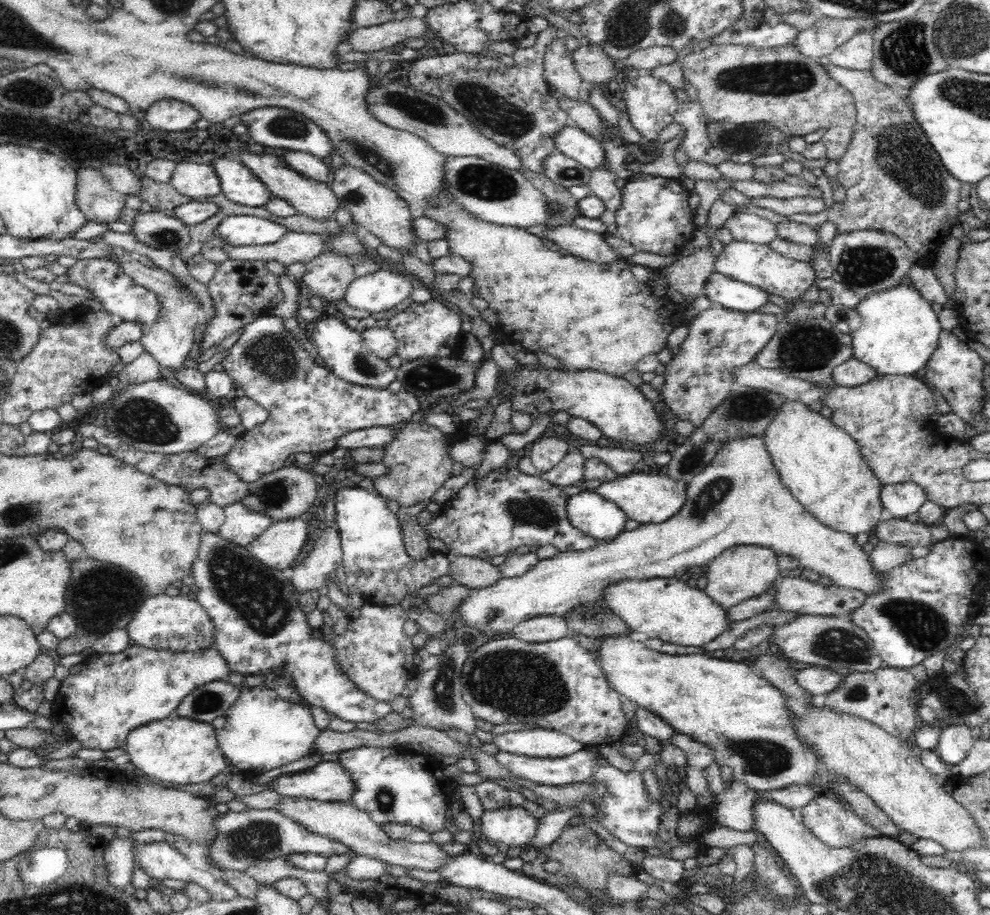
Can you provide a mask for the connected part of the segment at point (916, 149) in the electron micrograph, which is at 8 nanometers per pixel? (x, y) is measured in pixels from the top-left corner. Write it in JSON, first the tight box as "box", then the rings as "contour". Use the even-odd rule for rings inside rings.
{"box":[787,64,962,268],"contour":[[[828,64],[827,66],[823,66],[828,71],[828,75],[834,79],[834,81],[840,83],[840,85],[846,87],[852,95],[854,95],[854,108],[857,112],[857,124],[854,128],[854,135],[852,136],[852,140],[850,140],[850,146],[846,152],[840,156],[836,161],[839,164],[839,173],[837,174],[837,180],[843,185],[846,193],[846,200],[842,200],[842,202],[834,202],[831,207],[824,209],[822,212],[819,212],[817,215],[815,214],[791,214],[787,216],[787,220],[790,222],[797,222],[798,224],[808,225],[816,228],[820,228],[824,222],[827,220],[831,220],[836,224],[837,230],[836,235],[838,233],[843,233],[846,231],[853,231],[854,229],[882,229],[882,231],[886,231],[889,233],[894,233],[894,235],[898,236],[898,238],[902,239],[910,250],[914,250],[917,253],[918,259],[916,263],[921,266],[926,266],[930,268],[934,264],[934,258],[937,255],[937,248],[942,239],[945,239],[947,236],[951,235],[952,227],[959,223],[958,215],[959,210],[957,207],[958,202],[960,202],[960,190],[962,190],[962,181],[954,178],[954,175],[944,167],[942,164],[942,159],[940,159],[940,155],[934,151],[934,147],[932,147],[932,143],[928,141],[928,136],[924,133],[924,130],[921,128],[921,124],[917,122],[917,116],[915,116],[915,112],[912,107],[910,107],[908,92],[904,92],[904,94],[896,94],[896,92],[892,91],[892,88],[887,84],[878,82],[871,70],[848,70],[848,68],[840,68],[840,66],[834,66],[834,64]]]}

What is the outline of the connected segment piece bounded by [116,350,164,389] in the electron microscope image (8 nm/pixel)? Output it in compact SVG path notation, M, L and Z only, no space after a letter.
M145 350L136 360L127 364L118 375L120 382L116 382L116 385L120 389L123 389L128 384L150 382L150 380L158 380L164 376L162 368L156 362L156 359Z

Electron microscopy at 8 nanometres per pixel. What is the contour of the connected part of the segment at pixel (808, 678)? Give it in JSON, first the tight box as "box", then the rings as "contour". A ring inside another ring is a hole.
{"box":[794,665,843,698],"contour":[[[818,665],[794,670],[794,678],[796,678],[798,686],[817,698],[836,688],[843,680],[842,675],[829,670],[828,667]]]}

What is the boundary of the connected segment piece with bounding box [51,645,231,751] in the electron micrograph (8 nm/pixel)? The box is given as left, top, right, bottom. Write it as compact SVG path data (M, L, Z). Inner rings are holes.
M133 645L118 654L93 652L84 658L77 674L71 674L61 682L60 692L52 701L51 717L65 722L72 732L72 738L82 744L82 749L108 751L124 748L127 736L134 728L173 716L180 701L196 687L207 682L226 682L230 673L226 661L216 648L208 648L203 652L172 652Z

